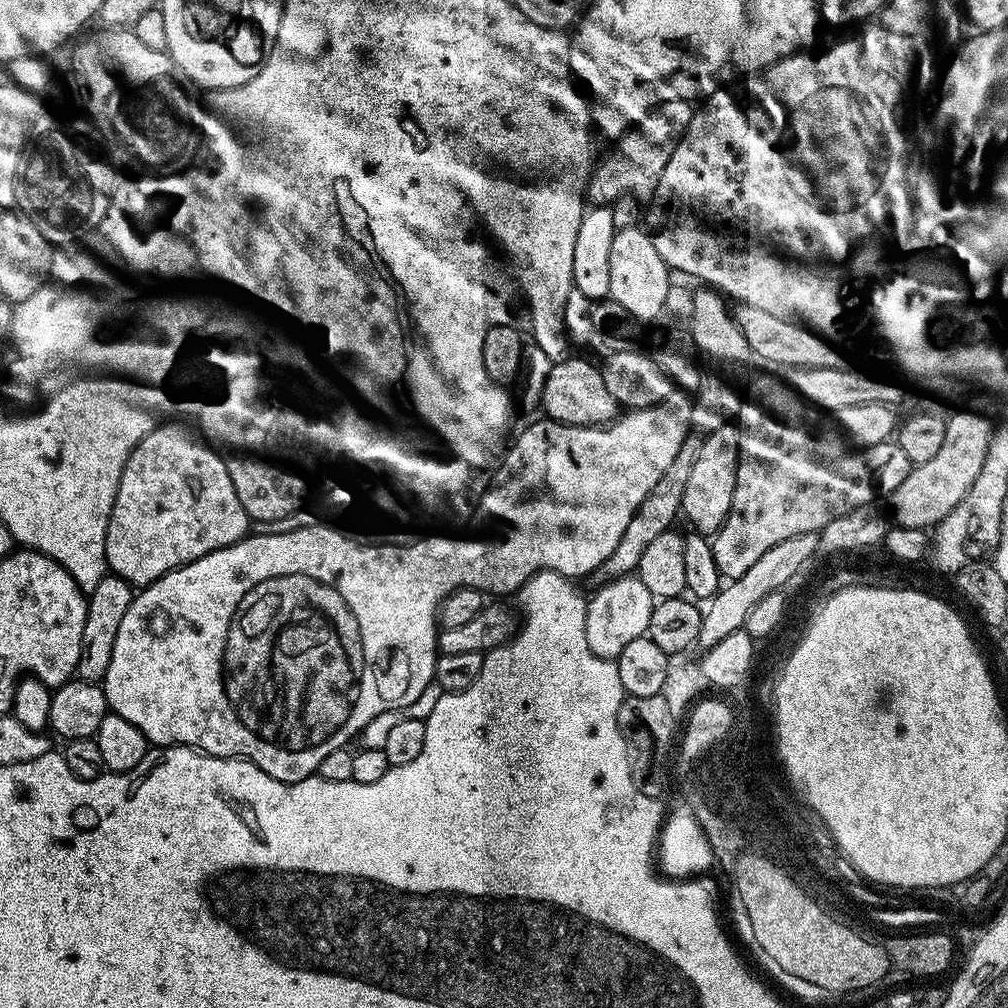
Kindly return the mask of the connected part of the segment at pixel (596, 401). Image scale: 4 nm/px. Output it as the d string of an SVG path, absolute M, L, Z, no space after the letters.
M559 360L553 363L540 399L543 415L559 424L598 428L612 423L618 415L616 399L606 390L599 367L588 360Z

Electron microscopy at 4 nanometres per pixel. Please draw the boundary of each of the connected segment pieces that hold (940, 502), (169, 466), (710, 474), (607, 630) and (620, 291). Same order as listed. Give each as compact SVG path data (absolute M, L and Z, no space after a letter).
M953 411L953 416L944 420L946 434L942 437L938 455L930 458L930 462L915 465L910 474L906 474L902 486L892 492L890 503L899 527L935 529L974 486L974 480L978 478L982 462L986 462L986 454L990 450L994 424L980 412L960 411Z
M165 422L154 430L150 430L150 434L146 434L146 438L142 438L142 442L138 442L138 446L134 446L134 450L122 470L122 478L118 482L118 494L114 498L114 506L108 519L108 529L104 539L104 558L111 575L120 576L127 584L133 586L152 584L168 572L174 571L175 568L181 568L184 564L194 562L214 550L222 550L226 546L236 544L249 535L250 521L248 515L246 510L242 510L242 502L238 502L238 494L234 494L234 486L230 482L230 476L226 474L224 464L220 461L220 455L212 451L211 447L195 431L192 433L184 424L187 423Z
M729 422L714 430L714 434L710 434L706 442L702 442L702 450L698 450L698 458L694 462L694 471L690 474L690 482L686 482L682 516L692 523L691 527L701 536L711 537L715 534L730 514L730 502L736 481L739 437L739 427Z
M636 574L611 580L608 584L599 585L595 591L587 601L586 642L598 658L615 660L622 654L622 650L626 650L629 642L634 642L634 638L647 633L650 614L657 601L650 594L650 590L642 586L640 577Z
M643 227L618 229L610 245L610 290L608 296L641 322L656 320L668 304L670 270L654 247L651 232Z

